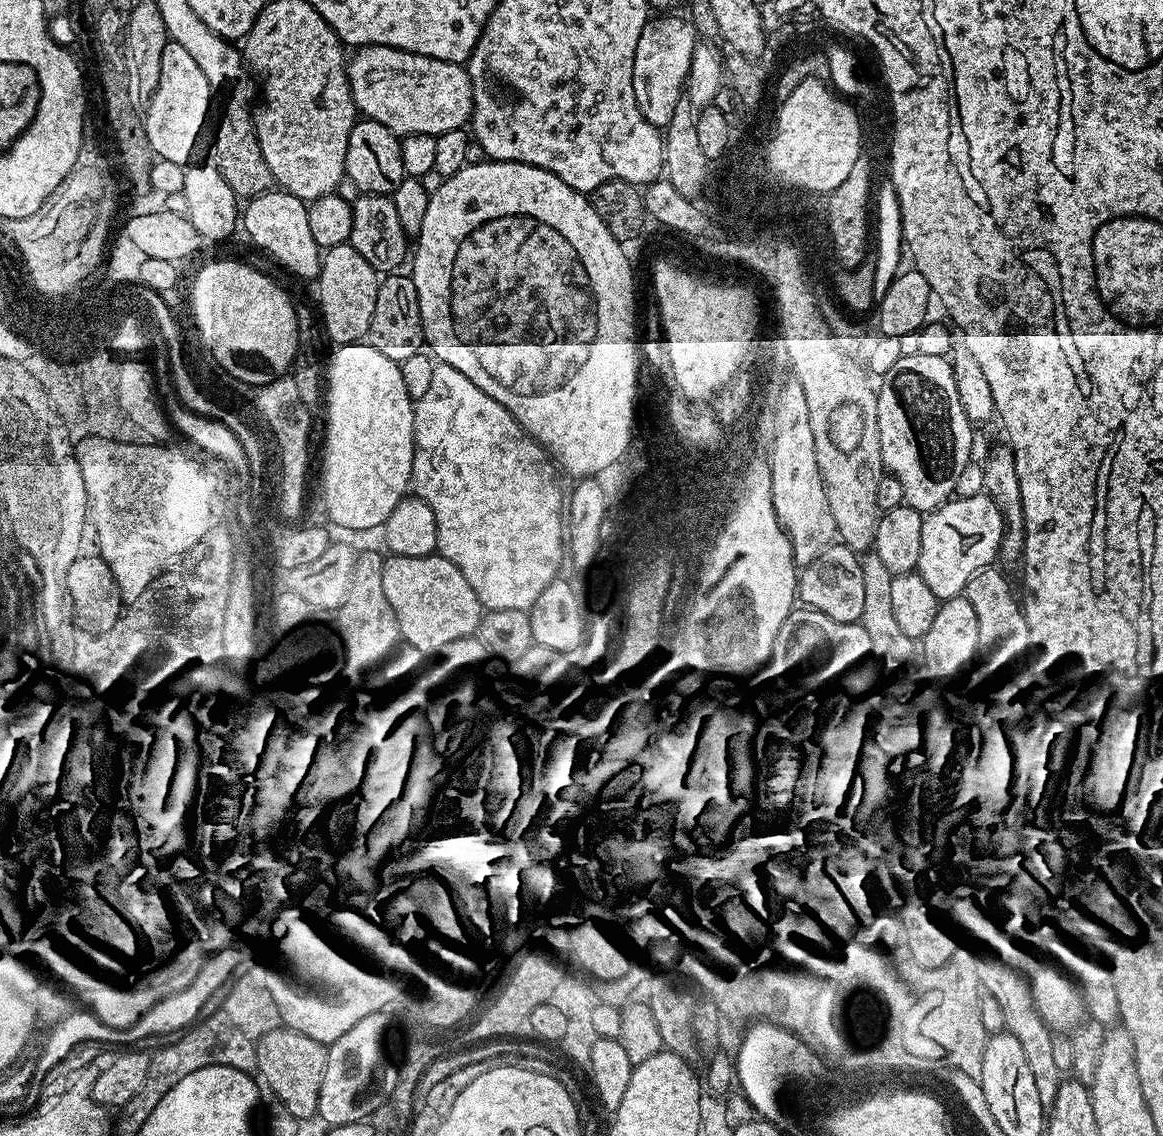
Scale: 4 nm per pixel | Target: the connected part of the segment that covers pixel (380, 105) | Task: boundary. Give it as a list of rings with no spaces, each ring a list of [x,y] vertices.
[[[377,44],[361,47],[356,57],[347,61],[348,81],[352,97],[361,117],[382,122],[392,132],[401,137],[410,134],[430,134],[437,137],[446,130],[464,128],[472,118],[472,83],[464,64],[446,62],[422,54],[414,54],[397,48],[387,48]]]

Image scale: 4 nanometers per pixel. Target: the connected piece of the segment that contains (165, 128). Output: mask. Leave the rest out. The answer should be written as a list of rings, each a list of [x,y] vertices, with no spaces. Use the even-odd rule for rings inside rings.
[[[171,42],[162,50],[162,74],[158,78],[158,90],[143,113],[146,138],[150,138],[153,153],[166,162],[187,165],[196,152],[200,135],[210,124],[208,111],[212,108],[212,83],[202,74],[202,66],[194,63],[194,58],[183,46]]]

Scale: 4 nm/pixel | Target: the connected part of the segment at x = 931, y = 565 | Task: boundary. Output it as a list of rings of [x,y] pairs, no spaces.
[[[987,494],[974,498],[956,496],[947,500],[941,508],[924,516],[918,573],[939,601],[959,596],[976,574],[999,557],[1003,532],[1003,516]]]

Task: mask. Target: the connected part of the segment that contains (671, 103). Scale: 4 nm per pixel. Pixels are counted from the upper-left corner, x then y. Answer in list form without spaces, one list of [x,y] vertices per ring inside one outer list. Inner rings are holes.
[[[656,14],[642,26],[642,34],[638,38],[638,50],[634,50],[634,98],[638,102],[638,110],[654,127],[664,130],[673,117],[674,106],[678,103],[681,92],[685,91],[688,82],[688,71],[694,58],[694,50],[698,43],[697,33],[692,21],[683,15]]]

